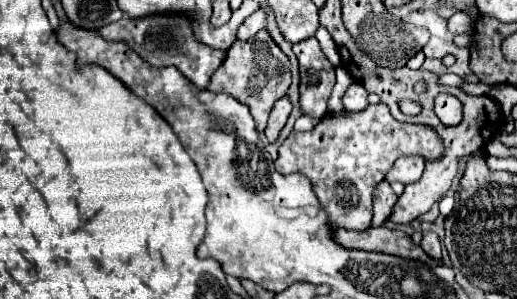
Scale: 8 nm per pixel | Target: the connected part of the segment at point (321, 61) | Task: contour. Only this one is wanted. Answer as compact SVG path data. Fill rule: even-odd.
M309 38L293 44L293 52L299 60L299 104L305 116L321 118L327 112L327 102L335 86L335 68L325 58L317 40Z

